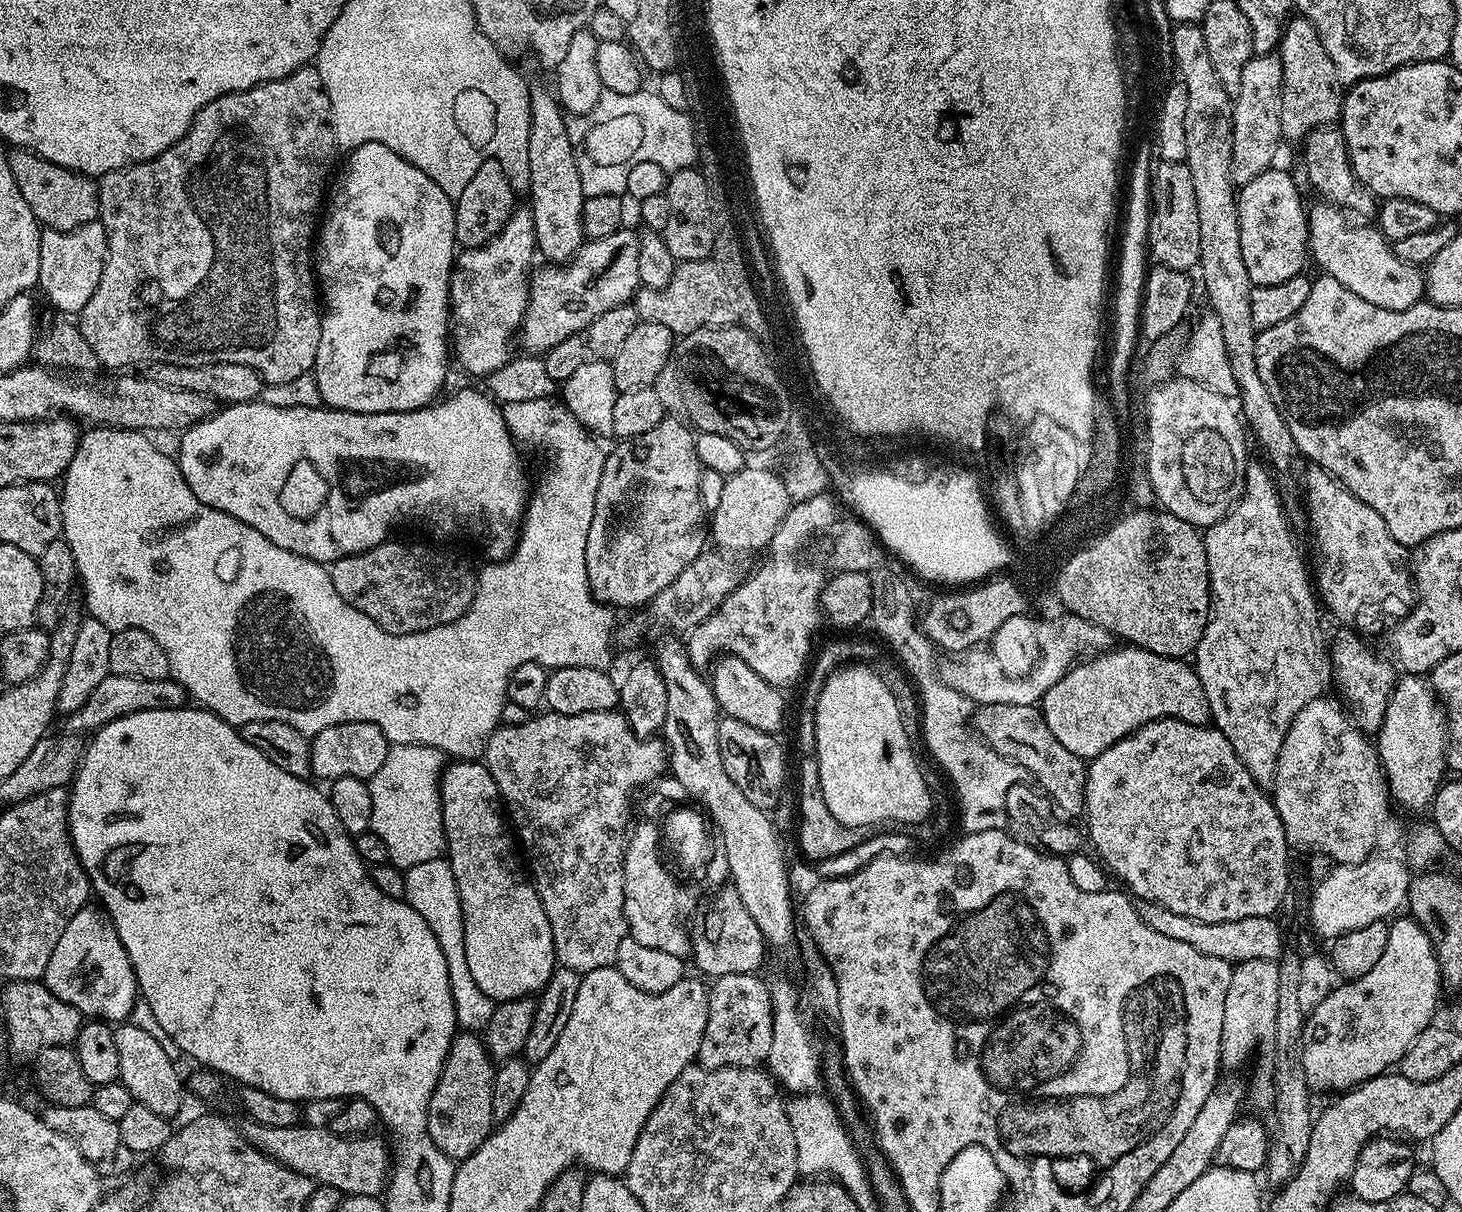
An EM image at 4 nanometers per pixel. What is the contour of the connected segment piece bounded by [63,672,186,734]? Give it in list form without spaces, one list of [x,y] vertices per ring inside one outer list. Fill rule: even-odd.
[[[109,672],[98,687],[90,693],[90,698],[78,710],[67,713],[63,731],[68,734],[95,733],[96,729],[106,726],[111,720],[122,718],[142,710],[162,710],[163,708],[183,708],[186,704],[186,693],[177,680],[158,678],[130,678],[126,674]]]

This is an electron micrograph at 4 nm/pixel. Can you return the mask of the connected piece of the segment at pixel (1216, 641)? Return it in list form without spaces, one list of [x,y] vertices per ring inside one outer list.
[[[1249,463],[1244,475],[1244,492],[1240,500],[1222,519],[1214,522],[1203,533],[1204,545],[1206,546],[1206,562],[1210,574],[1210,586],[1212,587],[1212,610],[1208,618],[1208,625],[1198,642],[1194,653],[1194,667],[1198,678],[1202,682],[1202,690],[1206,690],[1206,702],[1210,702],[1211,723],[1222,734],[1226,734],[1226,742],[1234,746],[1234,754],[1250,770],[1254,782],[1259,788],[1271,789],[1276,783],[1276,767],[1278,766],[1278,754],[1282,750],[1282,742],[1286,738],[1288,728],[1294,722],[1294,718],[1300,710],[1310,702],[1321,699],[1324,692],[1330,688],[1330,681],[1334,676],[1334,669],[1330,659],[1330,648],[1324,644],[1324,628],[1320,625],[1321,605],[1318,603],[1317,593],[1314,591],[1314,580],[1308,577],[1308,568],[1304,565],[1304,556],[1292,537],[1292,528],[1288,525],[1288,516],[1284,513],[1284,504],[1280,501],[1280,492],[1272,481],[1273,473],[1263,463]]]

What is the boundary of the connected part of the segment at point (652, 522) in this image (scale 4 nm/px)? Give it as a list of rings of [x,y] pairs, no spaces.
[[[665,416],[654,430],[621,441],[620,445],[612,452],[610,450],[604,459],[602,478],[598,481],[598,498],[594,500],[594,522],[590,522],[590,534],[586,538],[586,574],[592,595],[601,604],[609,605],[613,609],[621,610],[620,608],[636,608],[639,604],[647,605],[659,592],[666,590],[666,586],[670,586],[670,582],[674,582],[678,574],[682,574],[682,570],[690,566],[690,562],[694,562],[700,557],[701,552],[705,551],[706,513],[699,490],[701,466],[695,452],[695,435],[691,427],[685,421],[682,422],[672,416]]]

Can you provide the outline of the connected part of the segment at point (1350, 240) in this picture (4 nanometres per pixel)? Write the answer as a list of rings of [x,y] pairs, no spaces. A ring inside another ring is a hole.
[[[1319,202],[1307,209],[1308,213],[1308,251],[1311,259],[1316,259],[1319,271],[1325,276],[1334,278],[1350,290],[1350,294],[1358,294],[1358,298],[1366,298],[1366,302],[1374,306],[1382,306],[1382,310],[1410,310],[1410,306],[1421,303],[1426,296],[1426,276],[1417,265],[1402,262],[1398,258],[1391,243],[1385,242],[1379,227],[1368,225],[1368,222],[1357,222],[1345,209],[1331,202]]]

